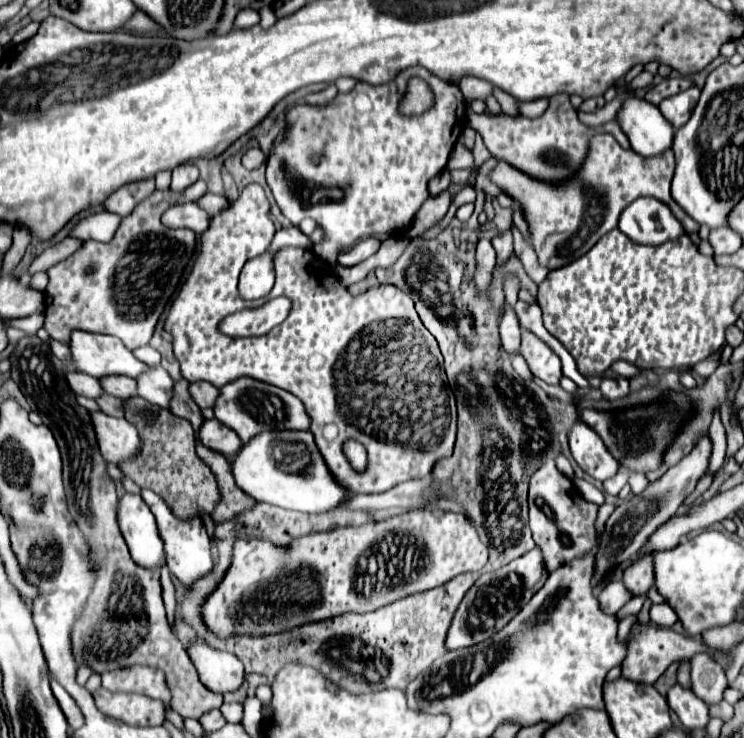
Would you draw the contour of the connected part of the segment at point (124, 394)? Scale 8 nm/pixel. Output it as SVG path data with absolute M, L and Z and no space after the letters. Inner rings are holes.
M114 375L110 379L100 379L100 383L106 387L106 393L114 397L126 400L137 395L136 381L130 377Z

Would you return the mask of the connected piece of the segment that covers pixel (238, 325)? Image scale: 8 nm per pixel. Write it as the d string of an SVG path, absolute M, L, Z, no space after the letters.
M274 299L260 309L247 309L225 317L219 330L231 337L262 336L288 317L290 307L290 299Z

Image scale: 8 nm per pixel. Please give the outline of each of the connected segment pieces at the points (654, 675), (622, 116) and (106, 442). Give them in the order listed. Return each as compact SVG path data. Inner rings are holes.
M642 625L642 635L638 635L638 639L634 639L634 647L630 647L630 655L626 655L626 659L622 663L622 677L630 679L634 683L654 685L654 681L666 671L666 667L670 663L680 661L680 659L690 659L690 655L694 655L694 651L710 651L710 655L714 655L714 661L720 663L722 667L728 663L728 657L724 655L724 651L706 649L704 645L700 645L698 641L694 641L688 635L680 635L672 629Z
M638 97L624 101L616 115L618 123L626 131L632 149L642 157L656 157L672 149L674 127L662 117L662 111Z
M100 411L92 415L94 415L94 429L98 435L98 445L108 463L120 465L124 461L134 459L138 451L142 451L142 437L130 421L116 419Z

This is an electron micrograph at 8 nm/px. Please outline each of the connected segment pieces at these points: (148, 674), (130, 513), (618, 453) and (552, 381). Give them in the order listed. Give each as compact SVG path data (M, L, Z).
M122 667L116 671L102 673L102 685L108 691L126 691L126 693L142 693L152 699L162 699L170 703L170 687L166 683L166 675L158 667Z
M126 493L120 499L118 525L122 527L132 559L140 567L160 571L166 565L166 551L156 519L140 495Z
M668 389L660 399L652 403L624 407L616 411L578 407L578 417L602 437L610 455L618 461L618 473L604 481L604 491L608 495L620 493L620 489L628 485L628 479L632 473L656 471L664 463L664 455L668 447L674 443L676 435L682 431L686 421L692 419L694 413L696 413L696 407L692 397L688 393L674 391L674 389Z
M522 329L520 353L524 355L534 377L542 379L548 385L558 385L558 381L562 379L562 367L558 355L528 329Z

